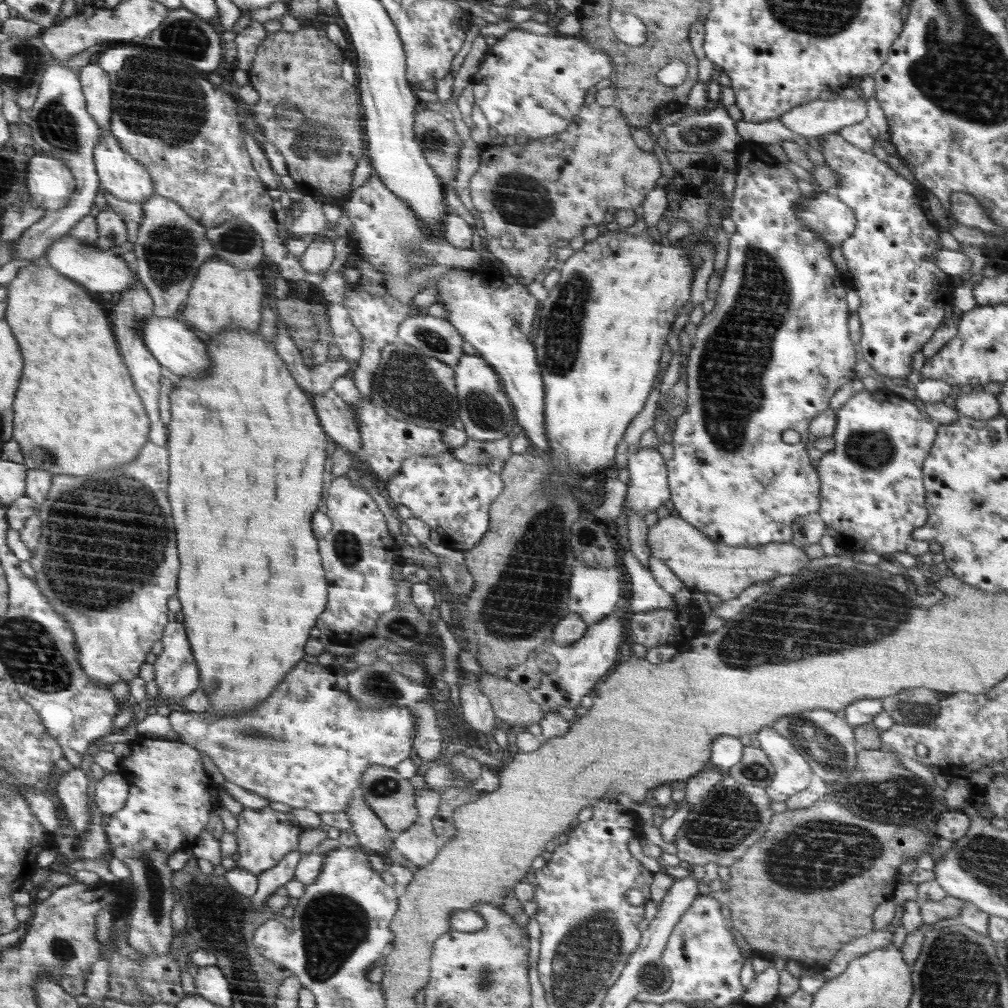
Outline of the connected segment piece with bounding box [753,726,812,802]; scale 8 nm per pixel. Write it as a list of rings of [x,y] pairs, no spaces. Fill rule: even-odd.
[[[771,726],[761,728],[753,737],[775,768],[767,786],[774,802],[784,802],[809,786],[812,766],[788,737],[782,736]]]

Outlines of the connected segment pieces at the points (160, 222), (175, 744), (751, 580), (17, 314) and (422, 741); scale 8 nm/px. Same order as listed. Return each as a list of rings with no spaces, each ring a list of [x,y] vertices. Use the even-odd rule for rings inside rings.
[[[155,193],[148,203],[143,204],[145,219],[139,239],[134,243],[139,278],[149,288],[155,300],[155,314],[159,317],[181,316],[182,304],[190,298],[201,268],[217,254],[209,239],[209,228],[190,216],[177,201]]]
[[[162,737],[136,744],[134,752],[122,758],[120,772],[131,782],[130,796],[121,812],[111,815],[111,822],[105,825],[111,848],[126,846],[173,855],[199,841],[210,824],[212,810],[221,808],[222,791],[204,771],[202,756],[182,740]]]
[[[676,513],[659,518],[649,528],[651,556],[659,558],[691,591],[716,594],[722,601],[732,601],[748,588],[784,574],[794,575],[807,568],[808,555],[791,543],[770,543],[761,547],[730,547],[705,536],[700,529]]]
[[[30,265],[20,269],[19,275],[8,285],[10,291],[9,309],[7,317],[9,323],[14,326],[14,332],[18,336],[18,342],[22,344],[24,356],[26,356],[26,376],[22,380],[22,392],[18,392],[16,400],[16,426],[15,440],[23,446],[26,463],[29,469],[48,470],[56,475],[87,476],[94,472],[112,470],[124,464],[130,464],[138,460],[142,449],[151,442],[150,436],[153,431],[153,423],[147,412],[145,401],[138,396],[137,388],[132,380],[133,373],[130,372],[129,365],[124,362],[125,356],[120,352],[119,340],[114,334],[110,316],[106,310],[94,300],[90,290],[80,285],[74,279],[63,275],[58,269],[42,265]]]
[[[427,699],[417,702],[409,709],[415,718],[414,752],[417,752],[422,762],[434,762],[444,751],[440,745],[442,733],[436,721],[435,708]]]

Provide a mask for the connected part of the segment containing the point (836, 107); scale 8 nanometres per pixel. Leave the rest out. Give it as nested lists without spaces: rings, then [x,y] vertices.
[[[818,99],[801,104],[782,114],[780,122],[793,133],[804,138],[816,138],[820,135],[838,133],[842,128],[867,122],[868,105],[866,99],[835,100]]]

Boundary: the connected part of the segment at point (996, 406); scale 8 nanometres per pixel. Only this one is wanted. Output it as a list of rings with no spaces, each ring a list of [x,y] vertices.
[[[986,391],[962,393],[956,400],[956,409],[962,417],[979,421],[994,419],[1002,414],[1001,402],[997,396]]]

